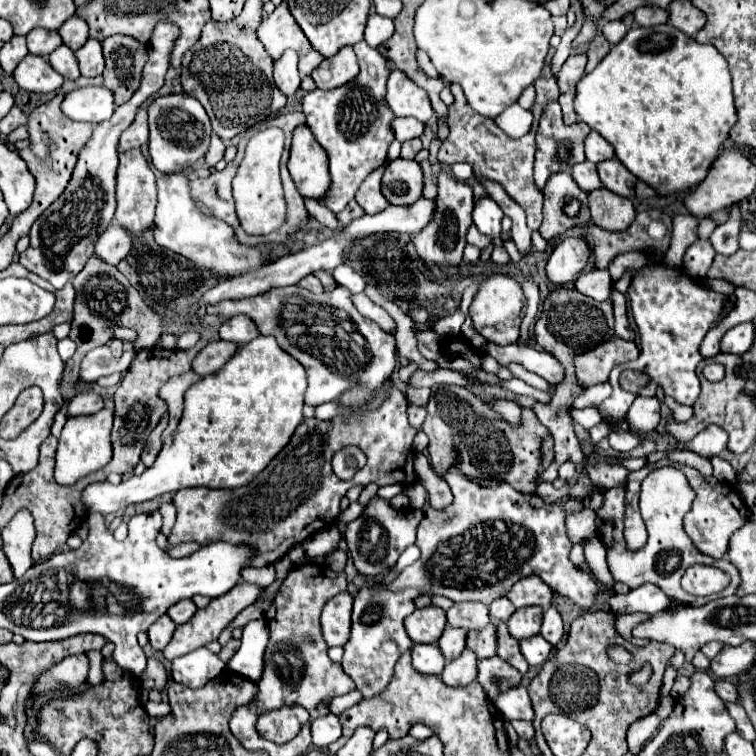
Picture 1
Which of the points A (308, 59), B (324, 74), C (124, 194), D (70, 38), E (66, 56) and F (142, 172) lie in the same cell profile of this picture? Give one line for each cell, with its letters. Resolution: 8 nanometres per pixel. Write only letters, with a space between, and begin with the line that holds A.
A
B
C F
D
E

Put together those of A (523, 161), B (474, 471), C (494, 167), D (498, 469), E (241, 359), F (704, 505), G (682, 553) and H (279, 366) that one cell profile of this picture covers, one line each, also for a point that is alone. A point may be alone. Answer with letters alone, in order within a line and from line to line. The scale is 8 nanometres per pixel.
A C
B D
E H
F
G

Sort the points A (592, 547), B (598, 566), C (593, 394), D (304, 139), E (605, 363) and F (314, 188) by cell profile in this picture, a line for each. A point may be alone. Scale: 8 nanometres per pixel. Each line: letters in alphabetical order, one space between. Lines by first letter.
A B
C
D F
E

